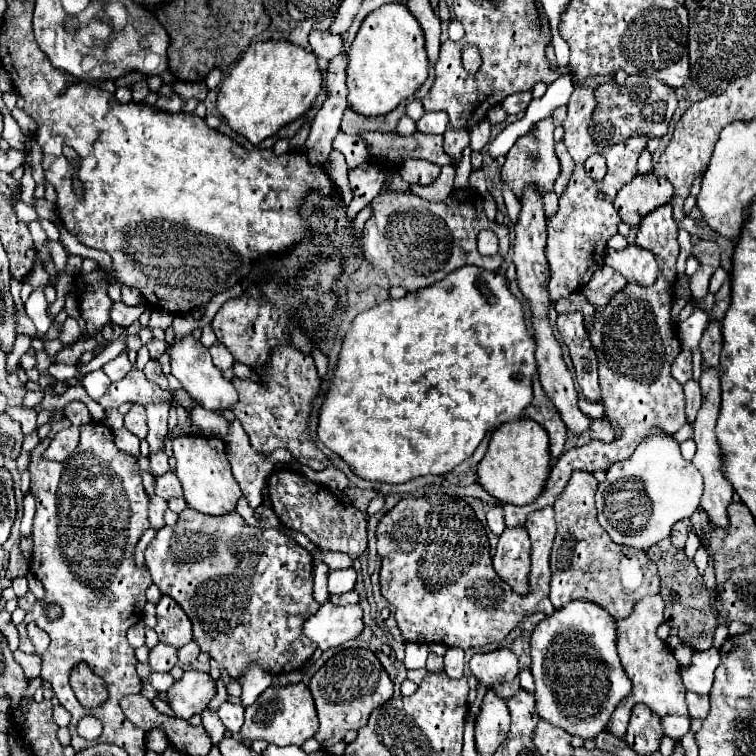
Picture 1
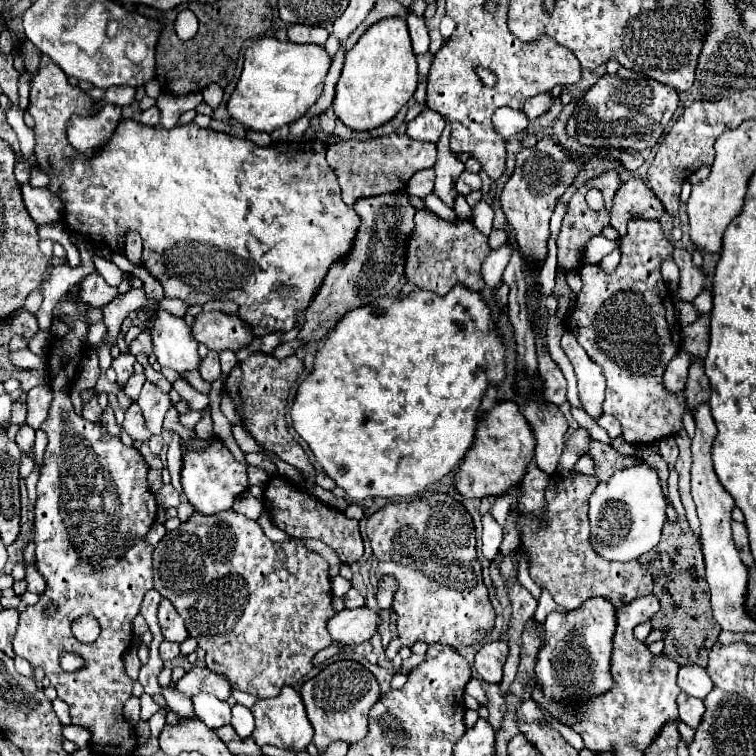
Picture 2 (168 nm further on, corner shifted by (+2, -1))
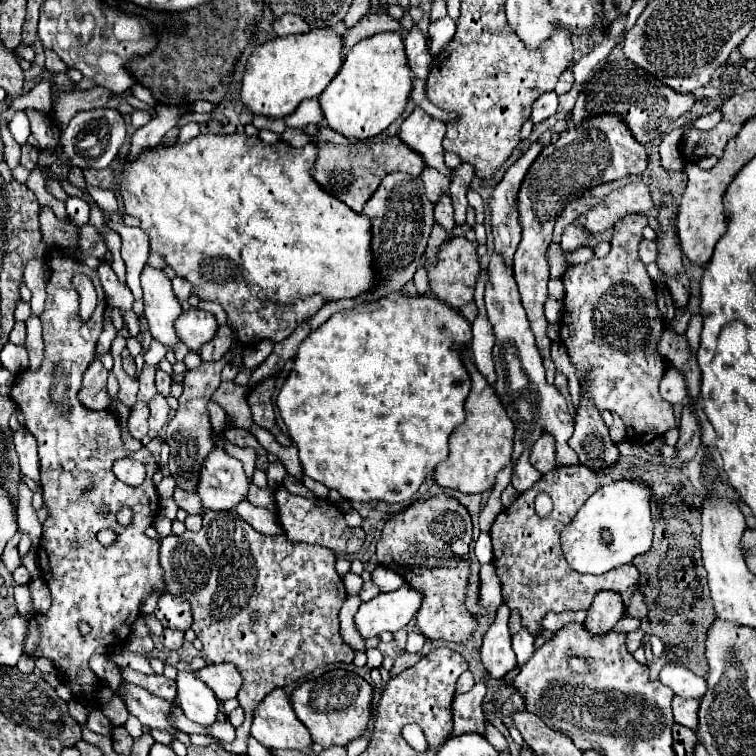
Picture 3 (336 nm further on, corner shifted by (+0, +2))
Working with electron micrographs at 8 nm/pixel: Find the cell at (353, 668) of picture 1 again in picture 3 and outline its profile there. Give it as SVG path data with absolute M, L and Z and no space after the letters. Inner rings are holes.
M343 668L329 670L313 680L303 682L291 694L291 704L297 718L309 728L313 742L329 748L331 744L347 746L351 740L359 738L367 730L371 718L373 686L365 682L359 674Z

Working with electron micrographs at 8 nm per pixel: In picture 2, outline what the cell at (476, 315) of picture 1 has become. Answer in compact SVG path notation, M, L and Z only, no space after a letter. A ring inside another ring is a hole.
M455 285L443 297L435 295L431 291L415 289L415 291L411 291L403 297L385 297L385 299L379 299L371 305L347 311L347 315L343 315L343 319L337 321L335 329L319 345L317 355L315 355L315 363L313 363L313 371L299 385L295 401L291 403L291 409L289 409L289 415L293 419L295 431L309 445L315 459L323 467L325 475L329 475L335 481L337 487L345 489L349 501L363 501L363 499L369 499L369 497L385 497L385 499L411 497L415 493L423 491L423 487L427 487L431 483L437 483L447 473L455 471L457 465L461 463L463 455L467 453L467 449L473 443L473 435L475 435L475 427L477 427L477 409L481 405L481 399L487 393L489 381L495 387L499 387L499 383L505 377L503 359L505 359L503 343L497 337L497 329L491 321L491 311L489 311L489 307L485 305L485 301L481 299L479 293L473 293L463 285Z

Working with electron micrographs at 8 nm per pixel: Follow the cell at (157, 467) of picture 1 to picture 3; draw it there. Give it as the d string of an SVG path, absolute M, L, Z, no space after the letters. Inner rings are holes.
M157 396L155 400L151 400L149 404L149 410L151 410L151 418L149 418L149 428L159 434L163 430L163 426L167 424L167 418L169 418L169 404L165 400L165 396Z

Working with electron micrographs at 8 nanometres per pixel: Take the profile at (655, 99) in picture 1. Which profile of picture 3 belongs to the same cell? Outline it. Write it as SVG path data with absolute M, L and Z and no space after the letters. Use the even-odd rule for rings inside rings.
M621 58L621 60L603 62L601 68L597 68L597 72L591 76L591 80L585 82L585 86L575 102L575 108L571 110L571 120L579 128L589 118L589 114L591 116L617 114L623 118L623 122L627 124L627 128L631 130L635 140L641 144L647 144L647 142L653 142L659 136L663 136L669 122L677 120L693 104L695 104L693 94L679 94L673 88L659 82L649 72L645 72L643 68L637 68L627 58Z

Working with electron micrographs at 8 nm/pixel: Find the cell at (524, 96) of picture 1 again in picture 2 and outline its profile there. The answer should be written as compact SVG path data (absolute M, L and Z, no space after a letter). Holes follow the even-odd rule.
M541 93L541 95L535 95L533 99L527 99L523 111L525 111L525 115L527 115L529 119L537 119L537 117L541 117L543 113L547 113L547 111L551 109L551 105L553 105L551 93Z

